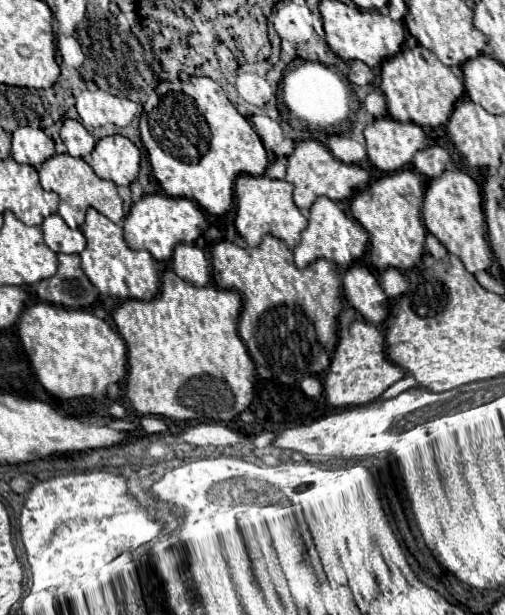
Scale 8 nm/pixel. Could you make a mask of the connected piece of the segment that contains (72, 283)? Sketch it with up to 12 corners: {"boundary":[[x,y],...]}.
{"boundary":[[58,255],[58,273],[40,281],[42,301],[90,307],[98,289],[80,257]]}

